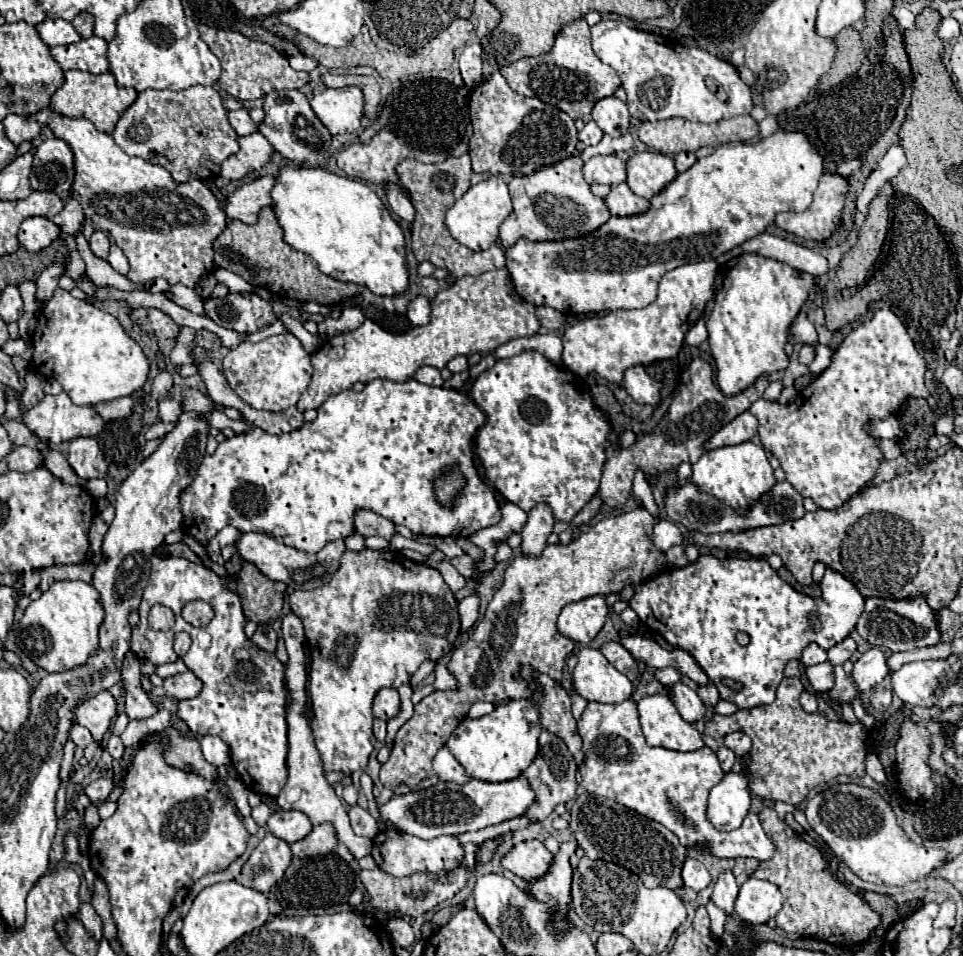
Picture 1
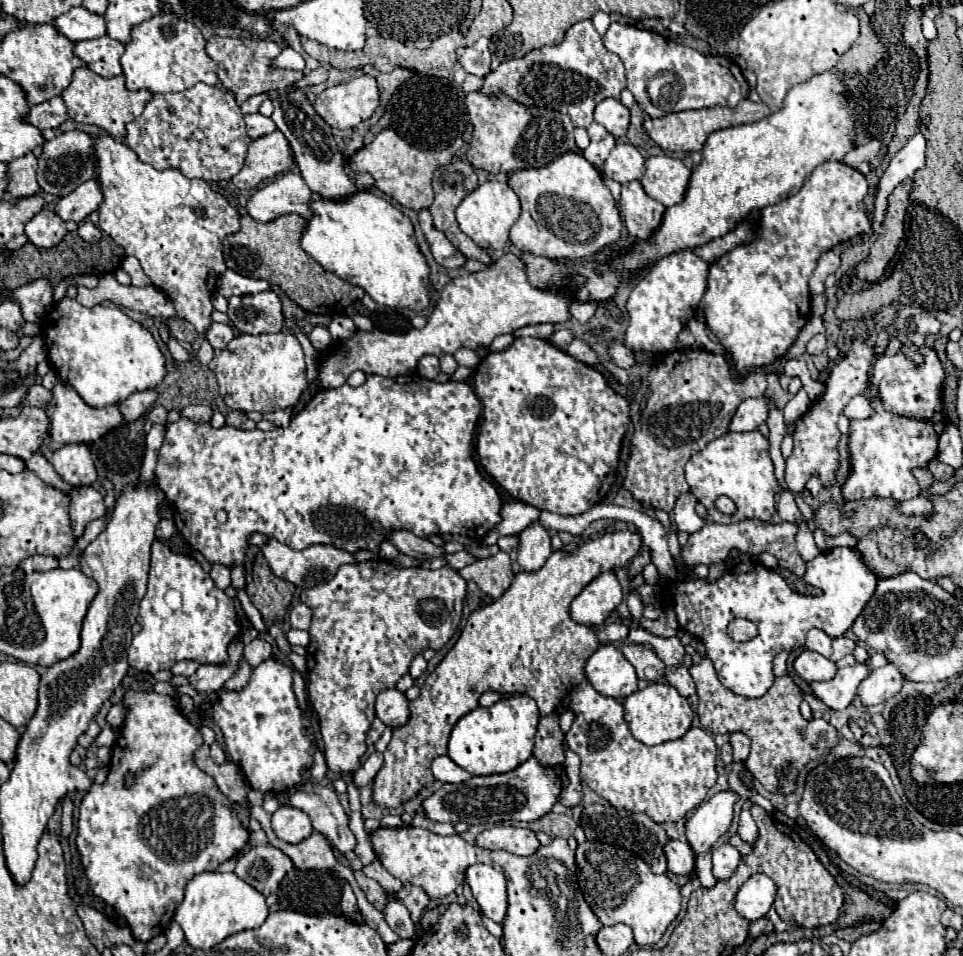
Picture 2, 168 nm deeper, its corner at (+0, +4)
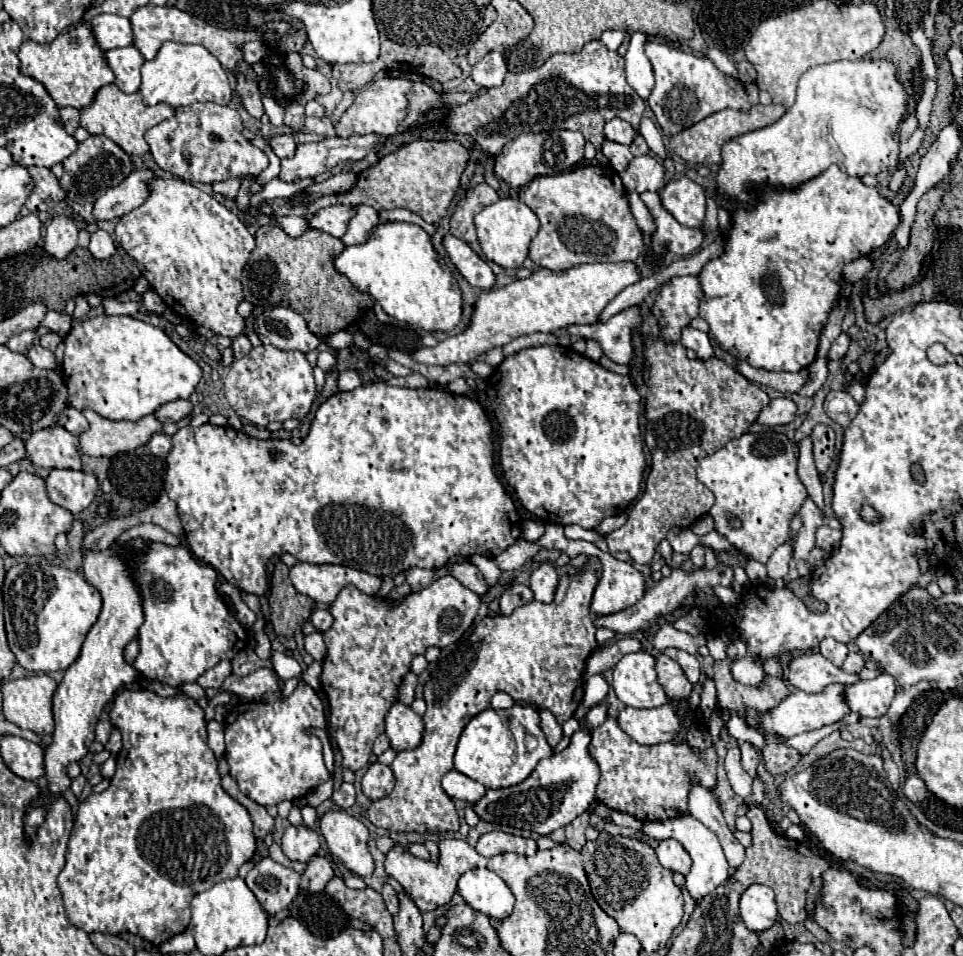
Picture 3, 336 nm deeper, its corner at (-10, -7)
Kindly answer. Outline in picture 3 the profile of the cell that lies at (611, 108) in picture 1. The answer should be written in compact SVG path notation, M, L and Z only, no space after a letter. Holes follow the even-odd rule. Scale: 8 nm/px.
M611 119L609 123L605 123L605 139L609 141L631 145L635 137L637 137L635 127L631 123L625 123L623 119Z

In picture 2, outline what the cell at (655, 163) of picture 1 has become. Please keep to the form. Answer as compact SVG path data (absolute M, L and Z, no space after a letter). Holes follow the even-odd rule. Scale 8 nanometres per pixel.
M661 154L661 156L651 156L645 162L645 166L647 170L645 176L641 178L641 184L653 200L669 208L685 198L691 170L685 168L681 160Z

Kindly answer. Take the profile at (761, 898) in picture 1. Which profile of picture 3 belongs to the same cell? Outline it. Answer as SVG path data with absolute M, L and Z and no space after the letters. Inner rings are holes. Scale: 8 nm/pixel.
M751 885L739 903L741 919L749 931L761 933L777 921L777 901L775 893L767 885Z

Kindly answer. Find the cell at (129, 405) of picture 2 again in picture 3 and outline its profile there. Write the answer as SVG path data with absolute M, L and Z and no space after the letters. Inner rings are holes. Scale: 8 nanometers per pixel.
M171 401L161 405L153 415L161 423L177 423L181 417L187 417L191 413L191 403L189 401Z

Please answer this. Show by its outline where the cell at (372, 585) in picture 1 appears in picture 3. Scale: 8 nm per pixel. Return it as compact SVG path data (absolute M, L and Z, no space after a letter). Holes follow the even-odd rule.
M445 575L431 583L429 587L409 593L399 601L381 599L375 595L365 595L357 591L357 587L347 585L341 589L337 599L329 605L329 613L333 615L333 625L329 631L323 633L327 645L327 657L323 661L321 671L321 685L327 695L329 705L329 727L335 733L337 747L343 755L341 767L359 771L369 763L373 755L373 741L377 735L385 731L385 713L389 707L399 699L399 689L403 677L411 671L411 661L415 655L425 655L429 647L447 647L461 639L461 635L471 627L473 619L477 617L477 609L481 599L477 593L463 587L455 577Z

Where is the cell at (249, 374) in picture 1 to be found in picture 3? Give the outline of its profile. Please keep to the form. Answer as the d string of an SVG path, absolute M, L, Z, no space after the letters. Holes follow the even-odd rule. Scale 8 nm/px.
M259 345L249 355L233 361L225 377L225 397L231 409L257 427L267 427L271 421L303 419L317 395L313 381L313 367L301 351L281 351L273 345Z

